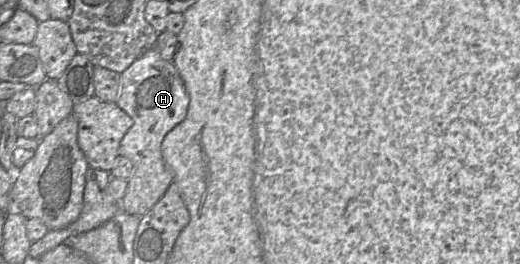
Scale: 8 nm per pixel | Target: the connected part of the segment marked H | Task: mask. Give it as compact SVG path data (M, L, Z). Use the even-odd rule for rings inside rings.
M153 47L120 74L116 104L133 120L119 147L119 155L130 159L134 166L120 206L130 215L143 216L174 182L173 172L162 157L161 144L165 135L185 119L189 95L173 61L164 60Z

